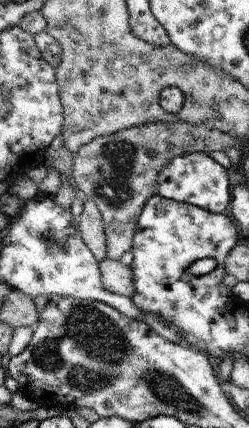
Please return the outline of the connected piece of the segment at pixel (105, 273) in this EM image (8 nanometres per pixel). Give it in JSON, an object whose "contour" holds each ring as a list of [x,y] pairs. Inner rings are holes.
{"contour":[[[109,258],[100,261],[99,266],[100,281],[109,292],[124,297],[133,296],[136,290],[131,266]]]}

